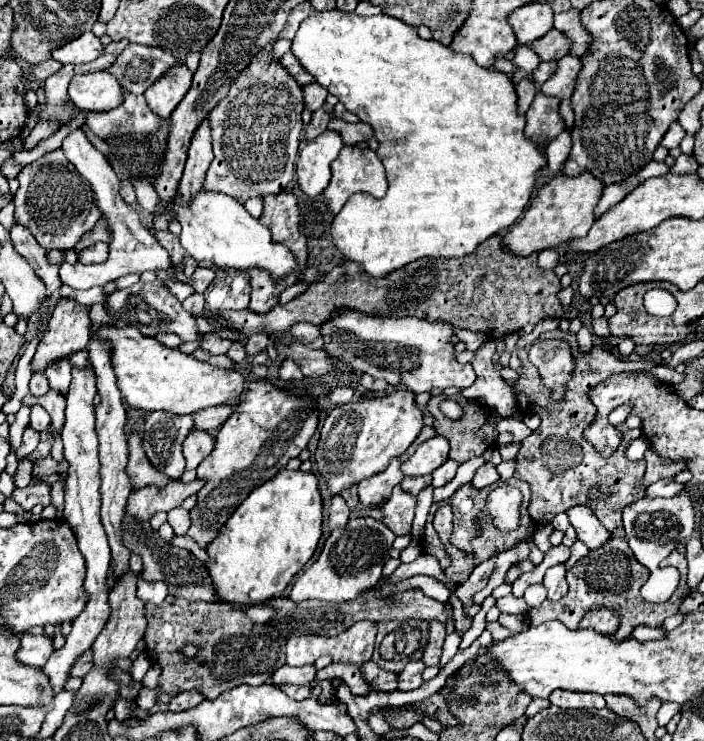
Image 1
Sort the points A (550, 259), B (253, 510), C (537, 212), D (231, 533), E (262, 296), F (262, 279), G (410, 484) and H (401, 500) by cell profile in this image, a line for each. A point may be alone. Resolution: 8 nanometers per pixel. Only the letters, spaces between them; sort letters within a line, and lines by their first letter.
A
B D
C
E F
G
H

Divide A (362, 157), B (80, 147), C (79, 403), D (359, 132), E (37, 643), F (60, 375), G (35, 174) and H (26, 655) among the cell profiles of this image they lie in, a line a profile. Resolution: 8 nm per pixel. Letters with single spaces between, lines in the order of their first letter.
A
B
C
D
E H
F
G

